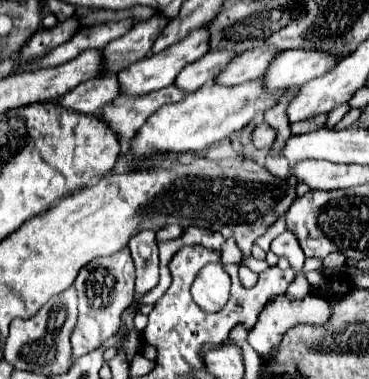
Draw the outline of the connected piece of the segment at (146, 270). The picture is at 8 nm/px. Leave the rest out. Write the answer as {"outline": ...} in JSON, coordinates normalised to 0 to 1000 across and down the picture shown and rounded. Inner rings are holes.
{"outline":[[[382,609],[350,631],[355,678],[371,710],[366,778],[388,778],[415,763],[431,741],[431,678],[425,678],[425,631],[420,609]]]}

